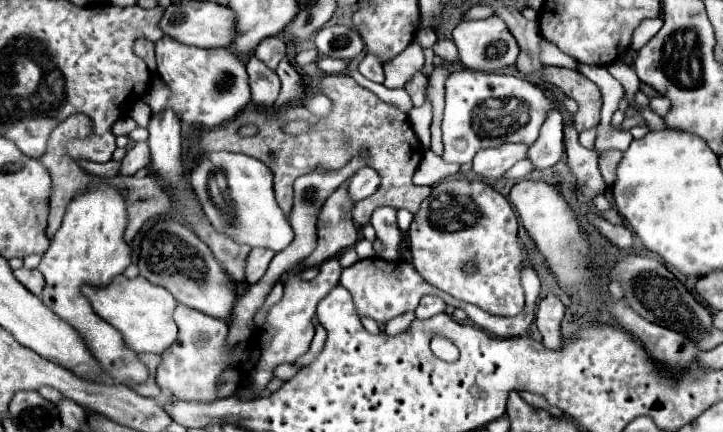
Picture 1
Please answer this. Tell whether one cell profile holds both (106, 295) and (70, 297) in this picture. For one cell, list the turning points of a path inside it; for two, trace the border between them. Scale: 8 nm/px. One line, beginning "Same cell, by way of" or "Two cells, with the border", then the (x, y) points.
Two cells, with the border (123, 275), (113, 278), (109, 285), (106, 286), (82, 285), (80, 291), (91, 303), (95, 314), (122, 334), (122, 339), (126, 346)

